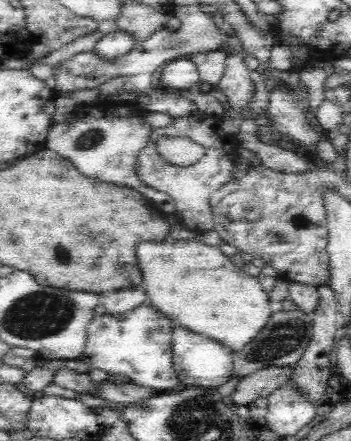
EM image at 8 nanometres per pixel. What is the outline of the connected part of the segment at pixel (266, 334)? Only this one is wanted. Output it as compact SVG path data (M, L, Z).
M291 310L291 312L275 312L269 322L265 324L265 328L259 332L259 336L249 342L241 354L233 354L233 372L231 372L231 378L237 374L237 376L249 376L257 370L263 370L267 366L289 366L291 370L295 368L295 364L303 358L309 342L311 342L311 336L313 336L313 320L315 316L313 314L305 314L301 310Z

